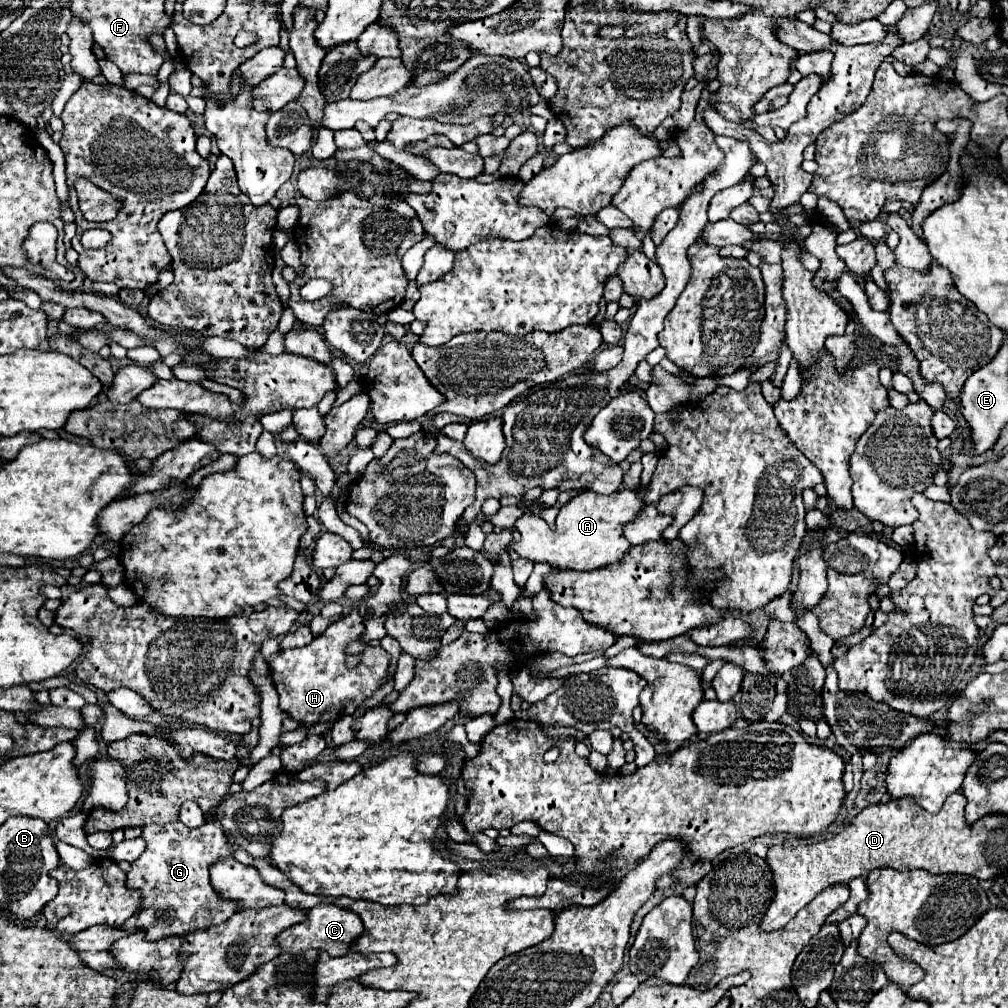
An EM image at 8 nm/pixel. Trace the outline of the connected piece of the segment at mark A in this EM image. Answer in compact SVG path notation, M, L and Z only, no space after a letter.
M620 489L610 495L584 491L560 509L554 525L548 525L538 515L522 515L514 525L522 535L522 539L514 543L514 551L530 561L548 561L552 567L594 571L622 561L624 553L632 547L624 537L624 525L634 521L642 509L644 501L632 489Z

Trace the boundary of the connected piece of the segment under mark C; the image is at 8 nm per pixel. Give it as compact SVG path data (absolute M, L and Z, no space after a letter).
M316 905L314 909L308 911L306 921L292 925L288 929L284 929L284 933L280 933L280 937L276 941L280 941L282 951L288 953L298 953L298 951L306 951L306 949L320 949L320 951L328 951L330 955L338 957L338 955L346 955L354 941L364 933L364 925L362 919L352 913L350 909L342 909L338 905Z

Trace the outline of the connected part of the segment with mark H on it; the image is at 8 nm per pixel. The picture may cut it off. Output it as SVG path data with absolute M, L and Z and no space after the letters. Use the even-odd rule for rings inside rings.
M352 609L348 611L346 617L328 625L328 629L322 635L314 637L312 643L298 649L280 649L276 655L270 657L268 661L270 677L280 695L280 709L288 717L298 721L300 725L326 723L328 729L324 731L324 735L328 735L330 729L334 727L334 721L342 717L346 705L354 705L356 709L360 709L364 701L372 697L376 689L380 689L380 685L386 679L390 655L378 645L370 647L368 643L364 643L362 641L364 631L366 631L364 619L360 617L358 609ZM352 641L364 643L366 649L358 653L360 663L350 669L346 667L348 657L346 647Z

